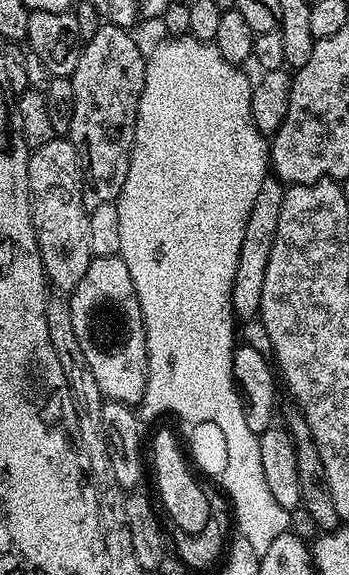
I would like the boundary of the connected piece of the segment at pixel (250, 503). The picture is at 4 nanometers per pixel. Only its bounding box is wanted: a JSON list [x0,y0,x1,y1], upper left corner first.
[116,36,291,556]

